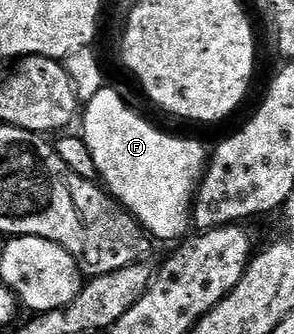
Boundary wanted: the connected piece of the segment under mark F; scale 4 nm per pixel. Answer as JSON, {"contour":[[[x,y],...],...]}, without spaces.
{"contour":[[[109,89],[95,92],[83,106],[83,137],[91,156],[95,156],[100,181],[154,239],[176,243],[190,233],[197,187],[205,177],[207,150],[205,154],[193,138],[172,138],[156,130],[121,99],[119,91]]]}

